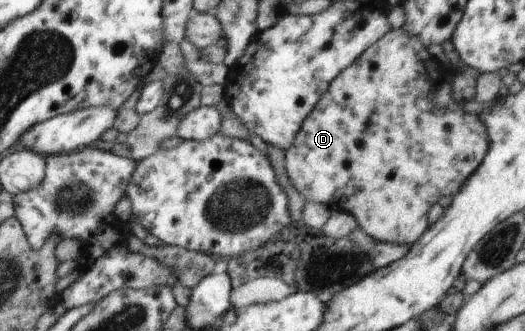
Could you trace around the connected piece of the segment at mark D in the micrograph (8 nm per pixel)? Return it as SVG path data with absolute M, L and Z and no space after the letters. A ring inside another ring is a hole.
M403 28L391 29L329 84L326 94L321 96L317 106L313 108L313 112L305 118L301 130L297 132L293 146L287 152L284 152L287 176L295 190L305 197L305 201L326 205L331 212L335 210L348 211L356 219L363 232L371 238L375 238L379 243L412 246L415 242L418 242L429 226L429 210L437 204L442 196L455 196L461 190L461 186L465 186L465 182L472 177L473 172L485 160L485 154L489 150L489 136L487 136L485 124L476 115L467 114L453 96L453 73L452 69L444 66L429 54L425 44L421 44L421 40L417 36L407 34ZM416 80L421 80L423 86L429 90L427 96L414 95L414 82Z

